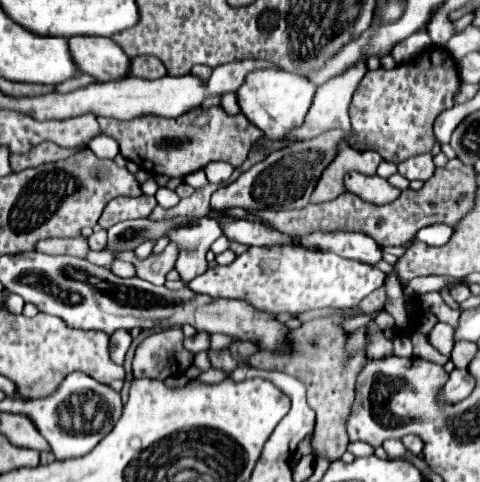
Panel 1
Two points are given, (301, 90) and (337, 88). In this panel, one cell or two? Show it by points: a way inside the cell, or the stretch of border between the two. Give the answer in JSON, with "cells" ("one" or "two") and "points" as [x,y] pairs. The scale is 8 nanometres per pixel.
{"cells":"two","points":[[287,142],[288,137],[292,135],[292,131],[296,131],[297,128],[302,127],[304,124],[305,118],[311,109],[318,85]]}

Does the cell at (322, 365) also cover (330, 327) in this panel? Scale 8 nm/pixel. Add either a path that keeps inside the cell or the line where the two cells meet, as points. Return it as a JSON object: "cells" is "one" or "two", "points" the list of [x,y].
{"cells":"one","points":[[325,346]]}

